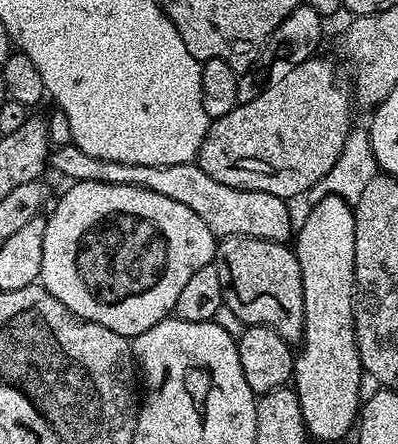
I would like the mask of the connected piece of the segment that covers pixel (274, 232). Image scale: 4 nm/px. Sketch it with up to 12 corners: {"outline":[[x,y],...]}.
{"outline":[[58,147],[66,181],[155,190],[214,237],[288,241],[290,205],[215,182],[196,162],[139,166]]}

